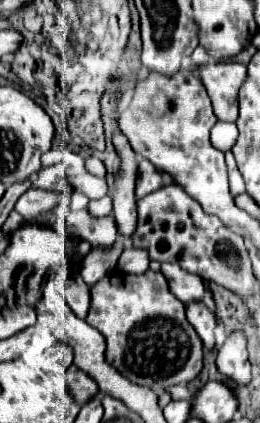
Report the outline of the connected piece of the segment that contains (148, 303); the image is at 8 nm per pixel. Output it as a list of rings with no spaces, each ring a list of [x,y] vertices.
[[[114,270],[112,274],[96,282],[90,288],[90,294],[92,294],[92,304],[86,322],[92,324],[92,328],[96,328],[104,336],[108,344],[108,352],[104,352],[108,356],[108,364],[112,364],[124,378],[132,380],[132,384],[160,390],[172,384],[186,384],[200,374],[202,340],[196,336],[196,330],[188,324],[180,300],[176,300],[168,292],[168,284],[162,272],[146,270],[144,274],[134,276],[134,274],[122,274]]]

